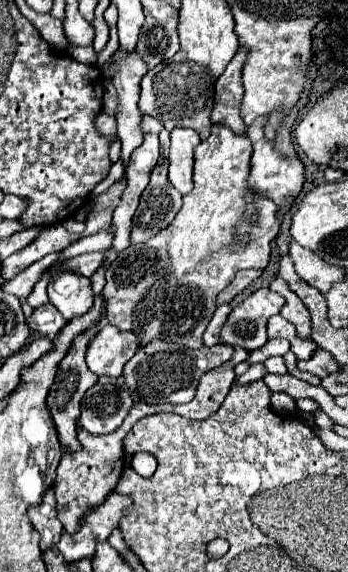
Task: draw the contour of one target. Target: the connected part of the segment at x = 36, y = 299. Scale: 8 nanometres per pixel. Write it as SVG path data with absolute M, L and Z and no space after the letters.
M45 272L45 274L41 276L41 280L35 284L33 292L27 296L27 302L29 302L31 308L39 308L39 306L43 306L43 304L49 302L49 298L47 298L47 282L49 282L49 280L51 280L51 274Z

